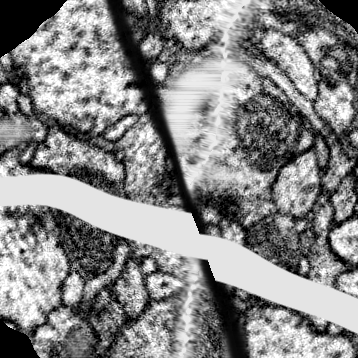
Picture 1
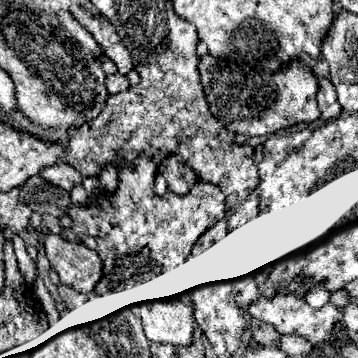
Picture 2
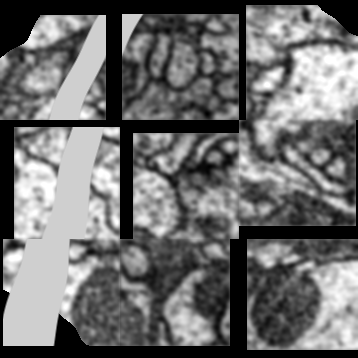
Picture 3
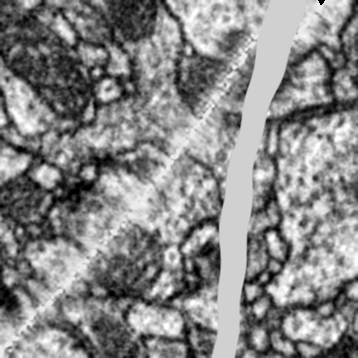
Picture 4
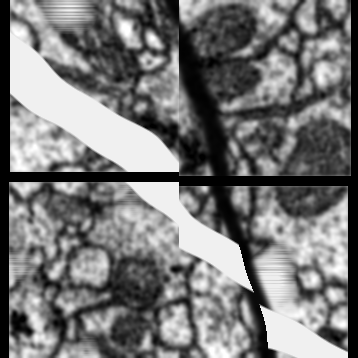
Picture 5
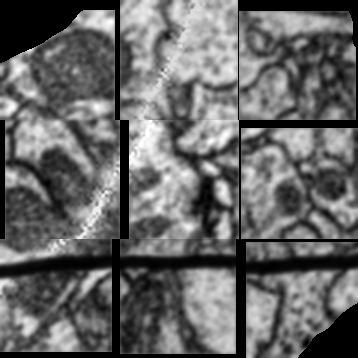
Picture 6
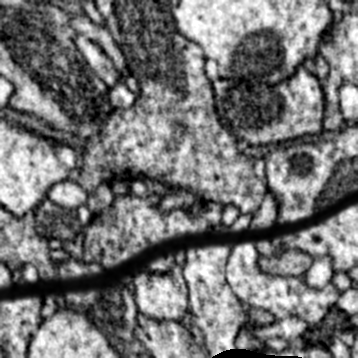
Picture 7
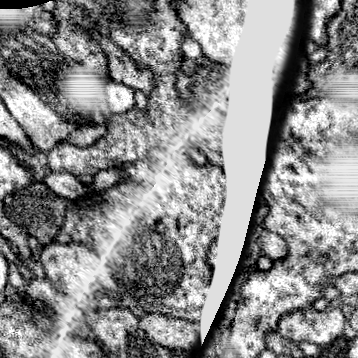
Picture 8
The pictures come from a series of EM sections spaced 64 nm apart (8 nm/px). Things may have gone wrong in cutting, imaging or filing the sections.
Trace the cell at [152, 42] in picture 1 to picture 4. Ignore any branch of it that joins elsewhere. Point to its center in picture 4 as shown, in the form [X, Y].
[277, 249]

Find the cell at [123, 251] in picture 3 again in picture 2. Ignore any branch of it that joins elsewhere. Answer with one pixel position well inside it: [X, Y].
[246, 213]

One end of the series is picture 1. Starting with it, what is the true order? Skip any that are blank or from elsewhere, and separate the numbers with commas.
1, 8, 4, 2, 7, 5, 6, 3

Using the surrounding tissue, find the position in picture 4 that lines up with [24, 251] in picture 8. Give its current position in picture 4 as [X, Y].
[9, 244]

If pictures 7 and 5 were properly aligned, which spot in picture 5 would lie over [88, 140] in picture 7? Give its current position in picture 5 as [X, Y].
[128, 99]

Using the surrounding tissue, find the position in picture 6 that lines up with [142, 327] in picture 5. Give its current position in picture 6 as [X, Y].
[323, 168]

